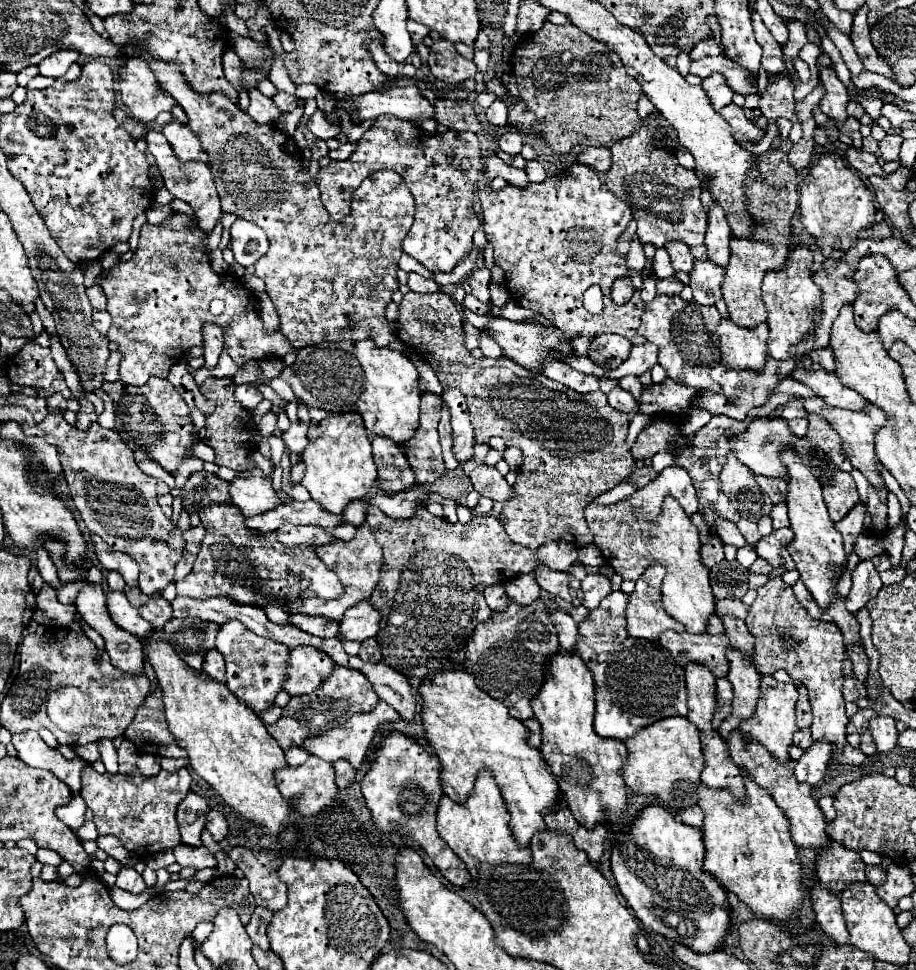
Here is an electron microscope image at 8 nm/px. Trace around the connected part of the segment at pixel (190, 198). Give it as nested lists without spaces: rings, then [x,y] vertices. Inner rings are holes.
[[[149,128],[149,134],[145,136],[147,138],[147,150],[155,156],[157,160],[157,166],[165,178],[165,188],[179,200],[187,202],[193,210],[195,210],[195,218],[197,218],[197,226],[203,230],[203,232],[211,232],[217,224],[217,220],[221,218],[221,204],[219,204],[219,196],[217,196],[217,190],[215,190],[215,182],[211,178],[211,170],[209,170],[209,164],[205,162],[187,162],[183,164],[181,160],[177,160],[177,156],[173,156],[173,150],[169,146],[169,142],[165,140],[165,136],[157,130],[151,130]]]

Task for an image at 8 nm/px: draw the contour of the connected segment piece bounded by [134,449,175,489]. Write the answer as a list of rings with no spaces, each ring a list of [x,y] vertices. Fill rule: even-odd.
[[[138,449],[134,452],[134,458],[139,468],[156,479],[163,480],[170,489],[175,488],[174,477],[165,471],[156,461],[151,459],[145,450]]]

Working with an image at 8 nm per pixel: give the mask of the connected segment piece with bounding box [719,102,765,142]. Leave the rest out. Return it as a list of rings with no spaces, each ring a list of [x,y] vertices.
[[[733,102],[727,104],[725,108],[719,110],[719,114],[729,122],[731,130],[733,130],[733,138],[737,140],[749,140],[749,142],[759,142],[765,134],[763,128],[755,126],[753,122],[749,122],[743,114],[743,110],[739,106],[735,106]]]

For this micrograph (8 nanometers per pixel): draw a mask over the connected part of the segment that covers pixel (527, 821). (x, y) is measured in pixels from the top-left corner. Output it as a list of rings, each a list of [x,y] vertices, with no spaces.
[[[449,666],[437,672],[435,678],[423,682],[417,692],[421,694],[421,724],[425,738],[441,764],[439,778],[443,792],[455,802],[467,800],[477,772],[489,768],[507,802],[515,840],[521,846],[529,846],[531,836],[547,828],[543,812],[559,798],[559,786],[541,758],[541,752],[525,742],[529,732],[523,722],[511,718],[505,704],[477,688],[473,676],[461,666]]]

